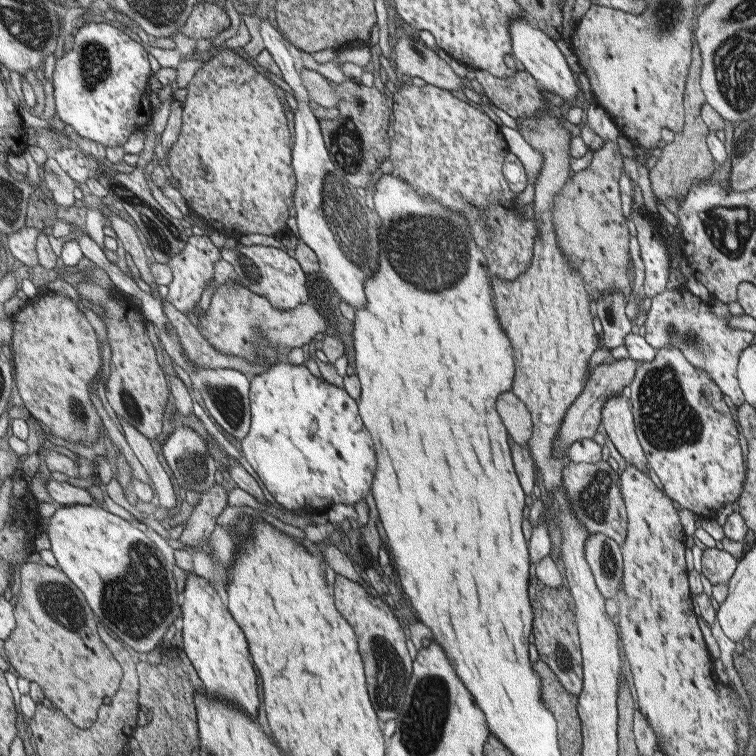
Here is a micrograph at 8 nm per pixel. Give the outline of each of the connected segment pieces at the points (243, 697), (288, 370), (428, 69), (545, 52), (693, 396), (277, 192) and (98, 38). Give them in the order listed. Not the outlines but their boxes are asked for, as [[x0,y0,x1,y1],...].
[[182,573,259,718],[241,363,377,512],[392,42,463,90],[511,16,579,100],[627,347,745,518],[166,49,296,236],[53,22,152,147]]

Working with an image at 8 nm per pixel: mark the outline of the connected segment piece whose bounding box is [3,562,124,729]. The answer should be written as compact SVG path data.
M45 562L21 565L20 583L12 593L17 597L15 620L17 628L7 640L3 640L3 650L8 663L19 676L38 682L46 694L47 702L61 709L77 726L88 729L99 717L105 698L112 698L120 692L124 680L124 668L113 652L99 636L99 620L85 600L84 592L68 577L60 567L55 568Z

